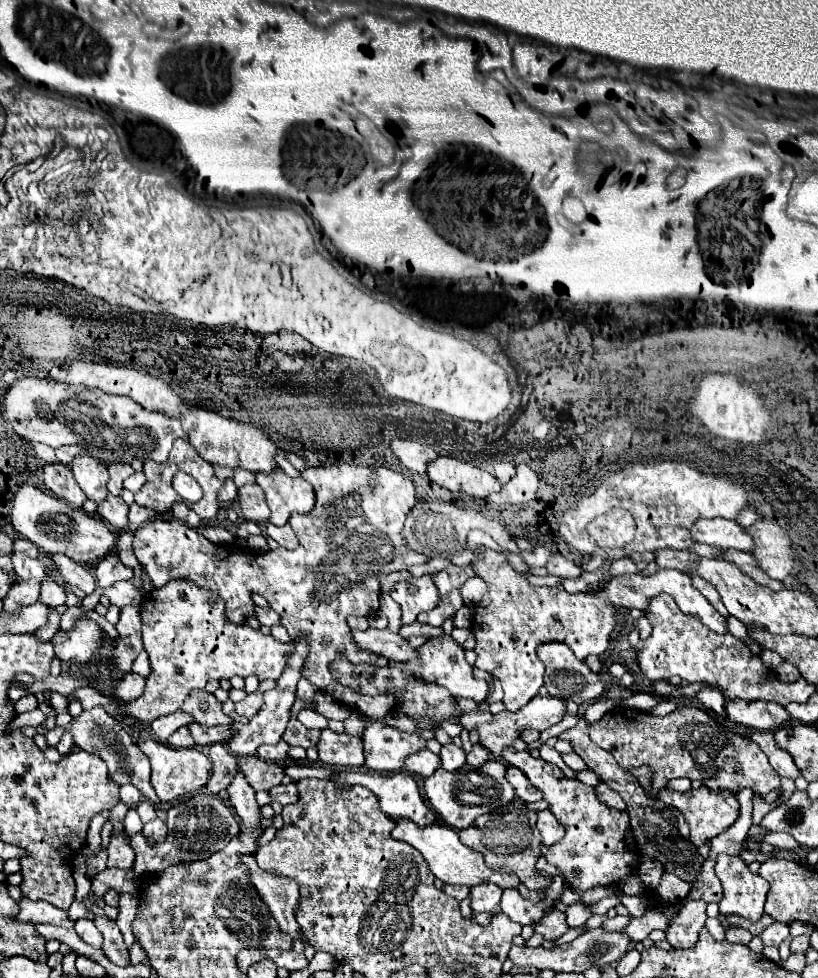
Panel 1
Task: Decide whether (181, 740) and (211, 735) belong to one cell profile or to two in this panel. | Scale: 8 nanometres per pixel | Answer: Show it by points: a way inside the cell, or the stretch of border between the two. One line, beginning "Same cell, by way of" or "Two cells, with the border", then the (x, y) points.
Two cells, with the border (188, 728), (198, 747)

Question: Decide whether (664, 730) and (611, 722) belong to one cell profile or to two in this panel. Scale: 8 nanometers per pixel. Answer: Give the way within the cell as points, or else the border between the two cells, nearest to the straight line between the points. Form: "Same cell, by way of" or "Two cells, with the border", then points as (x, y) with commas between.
Same cell, by way of (639, 725)

